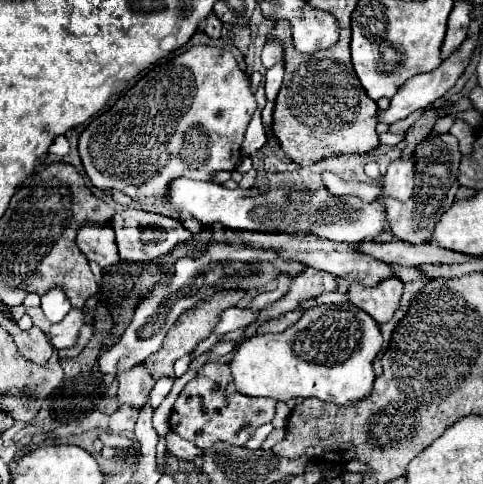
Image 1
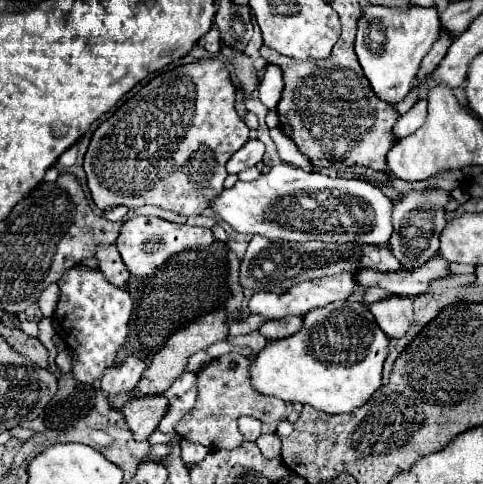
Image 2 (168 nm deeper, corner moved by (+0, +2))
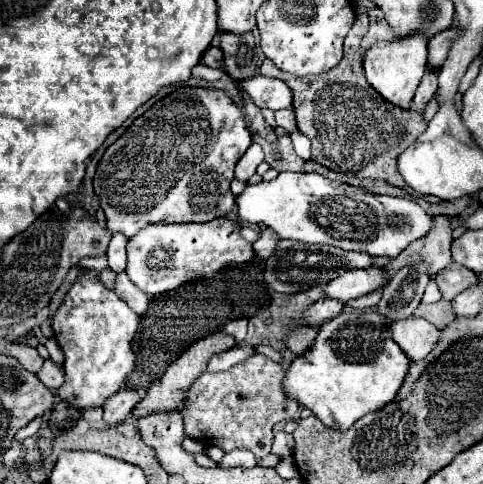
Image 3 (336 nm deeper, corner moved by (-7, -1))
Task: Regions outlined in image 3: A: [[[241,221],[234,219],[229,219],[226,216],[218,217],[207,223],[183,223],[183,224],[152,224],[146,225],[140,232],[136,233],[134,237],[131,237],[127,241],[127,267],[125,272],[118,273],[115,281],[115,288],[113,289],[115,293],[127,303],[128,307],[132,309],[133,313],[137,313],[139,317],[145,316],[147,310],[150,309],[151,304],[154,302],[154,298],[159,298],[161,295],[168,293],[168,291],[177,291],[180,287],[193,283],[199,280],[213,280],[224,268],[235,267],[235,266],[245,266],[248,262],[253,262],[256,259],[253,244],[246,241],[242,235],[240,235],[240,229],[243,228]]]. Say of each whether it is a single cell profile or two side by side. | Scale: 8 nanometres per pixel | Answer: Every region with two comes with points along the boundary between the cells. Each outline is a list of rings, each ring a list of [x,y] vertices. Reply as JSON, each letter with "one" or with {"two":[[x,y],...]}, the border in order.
{"A":{"two":[[125,272],[137,286],[153,299]]}}

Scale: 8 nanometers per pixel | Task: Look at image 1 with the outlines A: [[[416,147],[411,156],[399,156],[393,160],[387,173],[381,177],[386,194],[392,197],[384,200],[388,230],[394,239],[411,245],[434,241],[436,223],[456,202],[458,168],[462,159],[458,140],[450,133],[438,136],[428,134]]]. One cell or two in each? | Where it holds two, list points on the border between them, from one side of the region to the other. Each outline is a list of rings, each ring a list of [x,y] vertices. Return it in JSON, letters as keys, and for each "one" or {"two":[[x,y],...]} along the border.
{"A":{"two":[[414,154],[414,186],[412,196],[405,200],[392,198]]}}

